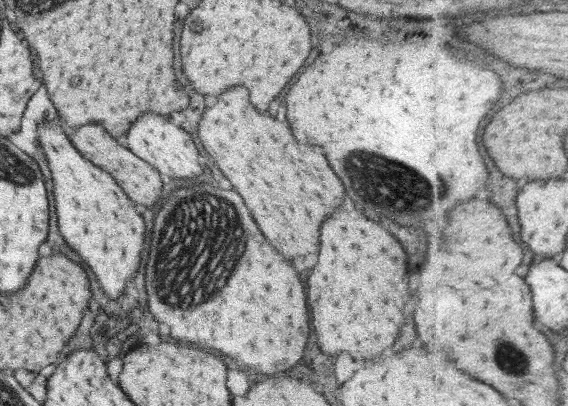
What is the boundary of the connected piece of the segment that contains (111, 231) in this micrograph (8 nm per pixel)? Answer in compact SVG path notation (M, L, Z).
M42 122L38 132L52 171L60 234L93 270L108 298L116 300L124 294L126 282L140 266L146 222L110 173L84 158L70 138L64 136L62 128L52 128L50 122Z

